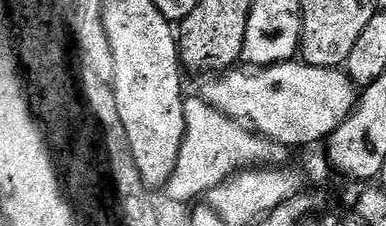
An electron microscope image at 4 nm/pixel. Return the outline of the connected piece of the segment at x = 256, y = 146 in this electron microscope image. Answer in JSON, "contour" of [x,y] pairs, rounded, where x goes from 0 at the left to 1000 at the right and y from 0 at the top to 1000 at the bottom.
{"contour":[[[487,425],[474,456],[482,597],[461,681],[459,743],[427,832],[438,885],[484,898],[521,863],[544,858],[552,832],[578,814],[622,752],[733,730],[749,712],[744,704],[754,677],[744,650],[583,518],[567,487],[552,482],[531,451],[523,425]]]}

